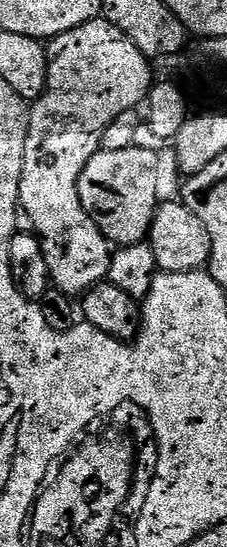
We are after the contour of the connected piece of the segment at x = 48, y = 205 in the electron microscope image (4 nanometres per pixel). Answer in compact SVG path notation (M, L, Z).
M101 17L49 40L46 56L50 62L46 92L33 100L26 120L18 201L25 218L27 215L34 226L31 227L33 234L38 236L44 249L51 284L68 296L81 297L109 276L112 244L100 233L96 221L88 217L80 201L80 173L84 173L84 165L88 165L88 161L92 161L94 154L100 150L104 129L108 129L120 113L135 110L145 100L152 86L152 63L140 53L140 49L136 49L136 45L132 45L132 41L128 41L124 33L120 33L120 29L116 29L116 25Z

